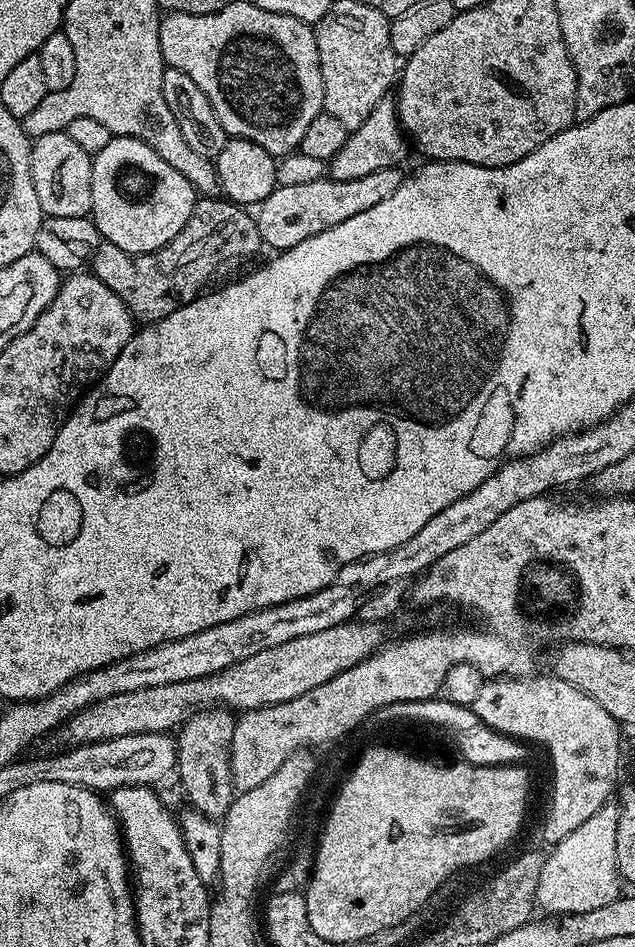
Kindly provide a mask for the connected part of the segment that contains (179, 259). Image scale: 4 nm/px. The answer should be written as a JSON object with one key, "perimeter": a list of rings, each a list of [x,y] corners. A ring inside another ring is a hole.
{"perimeter":[[[208,194],[197,199],[186,226],[158,250],[131,256],[107,242],[98,246],[90,261],[90,271],[122,298],[133,321],[147,326],[174,314],[174,310],[193,300],[193,294],[203,289],[200,287],[219,270],[220,264],[244,260],[262,248],[255,215],[227,198],[216,198]]]}

